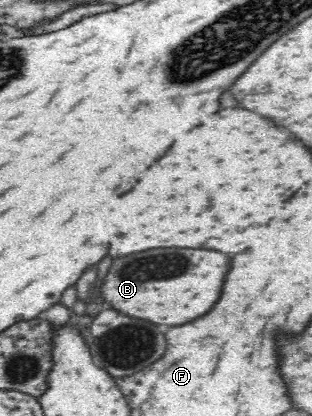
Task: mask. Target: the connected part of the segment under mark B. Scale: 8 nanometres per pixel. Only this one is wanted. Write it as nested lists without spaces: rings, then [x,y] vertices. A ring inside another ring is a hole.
[[[150,249],[118,257],[112,261],[108,275],[102,281],[102,297],[110,307],[122,315],[144,319],[156,325],[184,325],[212,309],[216,297],[220,297],[220,285],[224,283],[224,273],[228,271],[228,257],[224,253],[208,249]]]

